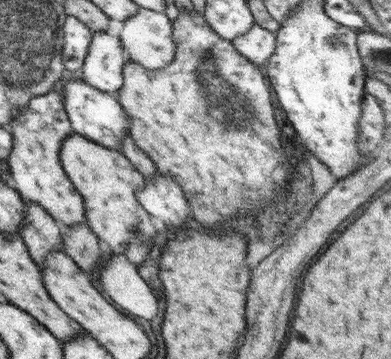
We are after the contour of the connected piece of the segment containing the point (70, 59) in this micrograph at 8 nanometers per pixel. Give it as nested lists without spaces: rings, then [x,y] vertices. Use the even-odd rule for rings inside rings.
[[[67,16],[63,25],[62,62],[67,72],[75,71],[84,64],[85,56],[93,39],[92,29],[76,17]]]

